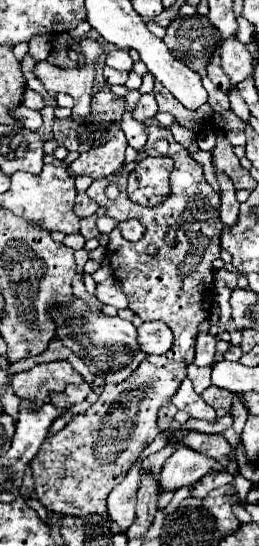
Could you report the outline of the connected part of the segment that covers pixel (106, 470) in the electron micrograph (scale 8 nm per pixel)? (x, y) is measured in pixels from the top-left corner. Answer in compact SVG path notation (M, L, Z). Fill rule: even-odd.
M146 125L146 133L148 141L145 147L138 149L137 159L125 163L124 171L118 175L92 181L86 195L104 207L108 217L116 221L138 219L144 225L146 233L138 243L126 241L120 235L120 229L114 229L106 251L114 277L122 283L122 291L128 297L128 307L142 321L164 321L174 333L174 345L162 357L148 357L142 361L126 381L118 385L106 383L94 405L72 417L62 431L46 437L38 455L32 459L34 489L38 501L56 515L86 517L90 513L100 513L102 517L108 517L106 499L126 477L140 451L160 433L156 425L158 409L178 391L186 377L186 367L194 361L196 327L208 319L216 297L212 263L220 257L220 195L204 179L202 165L184 145L174 141L168 127ZM156 139L168 139L171 143L168 157L174 161L174 167L170 173L170 195L156 207L142 207L128 199L126 179L138 161L148 156L159 156L154 149ZM106 183L116 183L120 187L118 199L106 199ZM148 245L156 245L158 253L148 255Z

